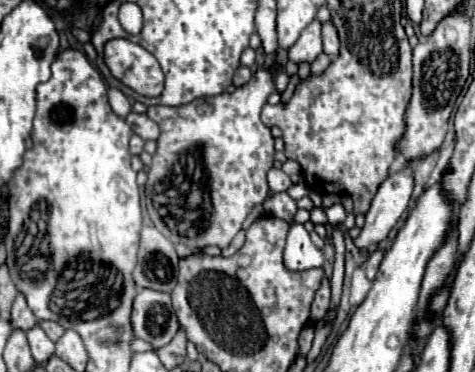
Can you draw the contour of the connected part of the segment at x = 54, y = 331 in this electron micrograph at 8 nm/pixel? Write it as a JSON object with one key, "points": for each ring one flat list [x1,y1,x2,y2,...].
{"points":[[41,321,39,325,43,327,43,331,47,333,47,337,49,337,51,341,57,341,57,339,63,335,63,331,65,331,57,321]]}

